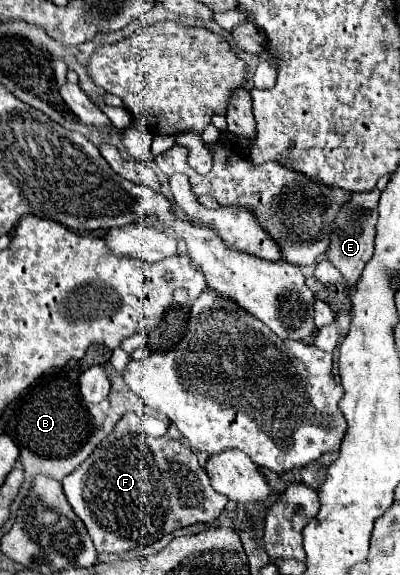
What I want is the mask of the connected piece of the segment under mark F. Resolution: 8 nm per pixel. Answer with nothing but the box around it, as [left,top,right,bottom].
[62,414,228,554]

